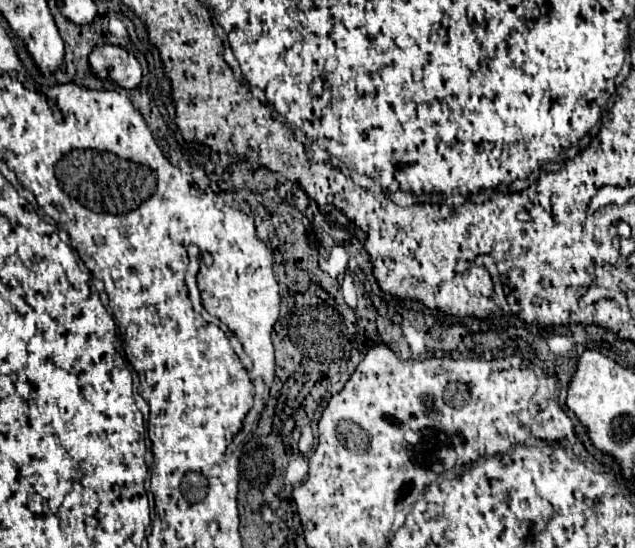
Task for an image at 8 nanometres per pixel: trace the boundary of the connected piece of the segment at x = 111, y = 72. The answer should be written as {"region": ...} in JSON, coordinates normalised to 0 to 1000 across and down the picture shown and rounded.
{"region":[[[159,80],[150,84],[140,99],[143,131],[153,142],[172,142],[184,157],[209,164],[222,150],[222,120],[219,113],[194,88]]]}

